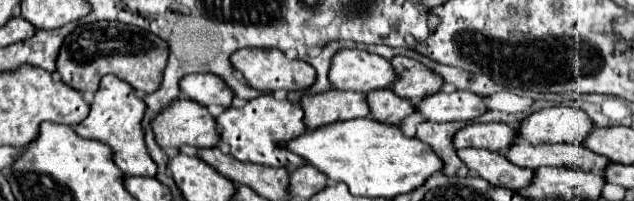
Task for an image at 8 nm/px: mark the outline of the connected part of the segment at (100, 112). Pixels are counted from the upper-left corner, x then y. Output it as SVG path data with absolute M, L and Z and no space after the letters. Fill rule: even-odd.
M109 74L101 80L101 88L95 94L95 102L91 104L89 116L81 122L81 126L75 126L75 132L83 138L99 140L113 148L115 152L115 164L127 174L127 176L155 176L157 164L151 160L147 146L145 146L145 130L141 126L141 120L145 116L145 102L135 94L133 86L125 80Z

